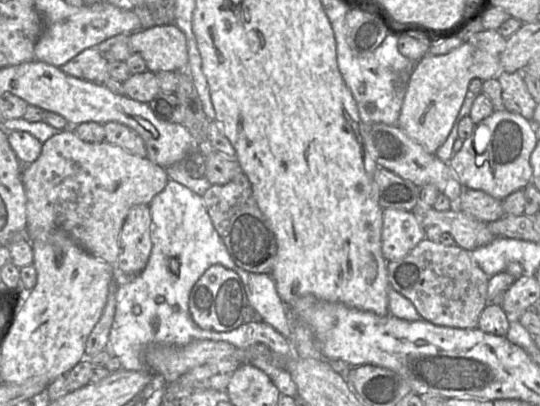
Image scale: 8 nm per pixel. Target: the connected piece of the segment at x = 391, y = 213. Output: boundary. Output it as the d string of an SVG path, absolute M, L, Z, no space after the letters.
M383 209L382 254L390 261L404 258L425 237L425 228L418 222L412 211Z

